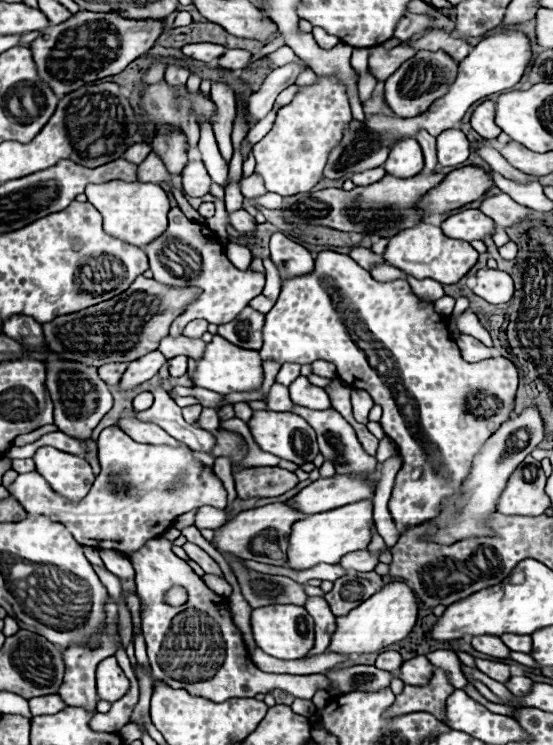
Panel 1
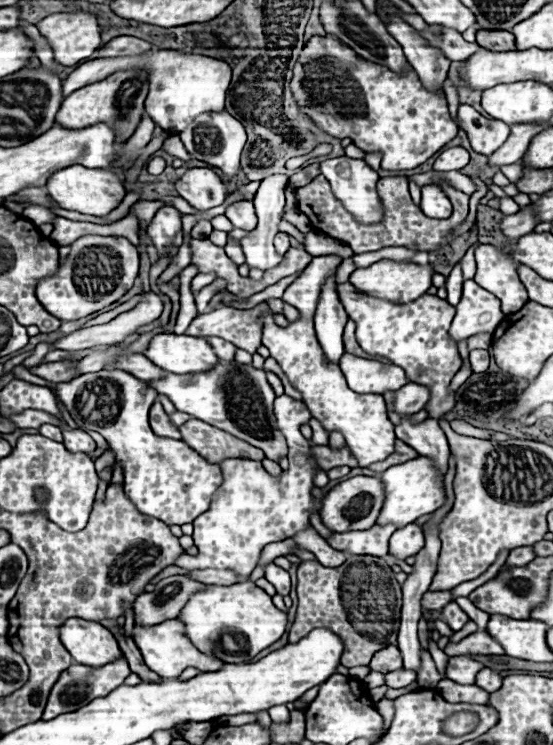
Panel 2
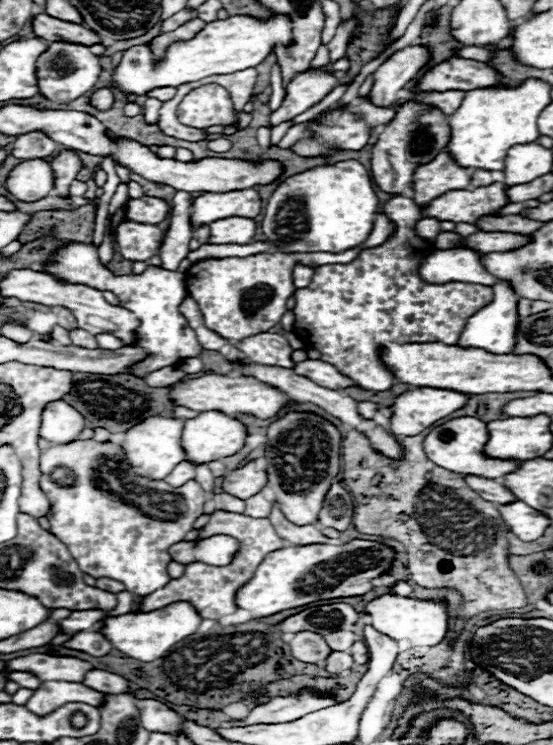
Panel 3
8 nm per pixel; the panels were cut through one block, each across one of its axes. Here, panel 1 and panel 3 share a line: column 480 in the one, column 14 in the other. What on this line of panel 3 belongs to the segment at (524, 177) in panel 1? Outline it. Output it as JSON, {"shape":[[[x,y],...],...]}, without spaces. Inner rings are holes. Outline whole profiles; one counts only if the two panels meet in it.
{"shape":[[[24,134],[20,138],[16,138],[14,148],[12,148],[12,156],[18,160],[34,160],[34,158],[46,158],[56,150],[56,142],[52,142],[46,134]]]}

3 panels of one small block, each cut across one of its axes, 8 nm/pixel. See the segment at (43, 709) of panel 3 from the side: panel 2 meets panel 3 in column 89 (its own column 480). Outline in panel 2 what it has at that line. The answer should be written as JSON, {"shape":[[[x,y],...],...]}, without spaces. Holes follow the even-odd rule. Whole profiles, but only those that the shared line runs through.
{"shape":[[[448,678],[440,680],[438,686],[444,700],[458,704],[458,702],[470,702],[470,704],[488,704],[490,694],[486,690],[480,690],[480,686],[456,686],[456,682],[448,682]]]}

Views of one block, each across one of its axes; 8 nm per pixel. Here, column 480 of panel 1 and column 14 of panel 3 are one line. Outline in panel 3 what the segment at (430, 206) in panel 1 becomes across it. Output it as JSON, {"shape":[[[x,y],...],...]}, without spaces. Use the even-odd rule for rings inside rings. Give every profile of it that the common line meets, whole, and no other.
{"shape":[[[32,160],[18,164],[6,180],[6,190],[24,202],[46,198],[54,190],[54,170],[50,162]]]}

